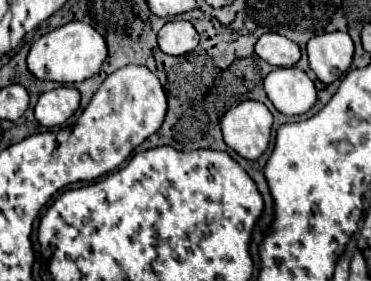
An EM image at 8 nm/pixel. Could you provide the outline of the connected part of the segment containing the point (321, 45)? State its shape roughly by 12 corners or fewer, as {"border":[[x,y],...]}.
{"border":[[347,33],[307,41],[309,67],[333,83],[351,65]]}

